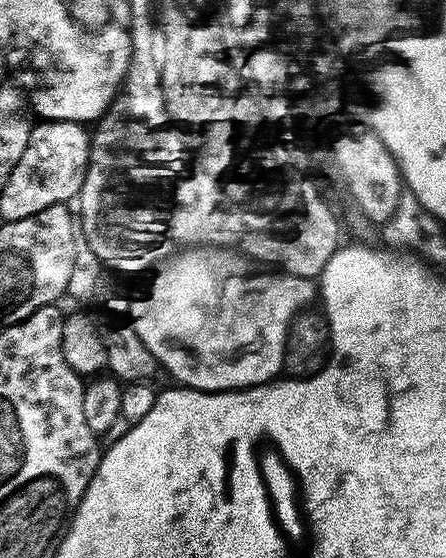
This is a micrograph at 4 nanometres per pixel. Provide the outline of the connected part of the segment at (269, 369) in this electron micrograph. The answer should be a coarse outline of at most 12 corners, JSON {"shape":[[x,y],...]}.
{"shape":[[189,246],[128,301],[198,392],[268,384],[315,284]]}

